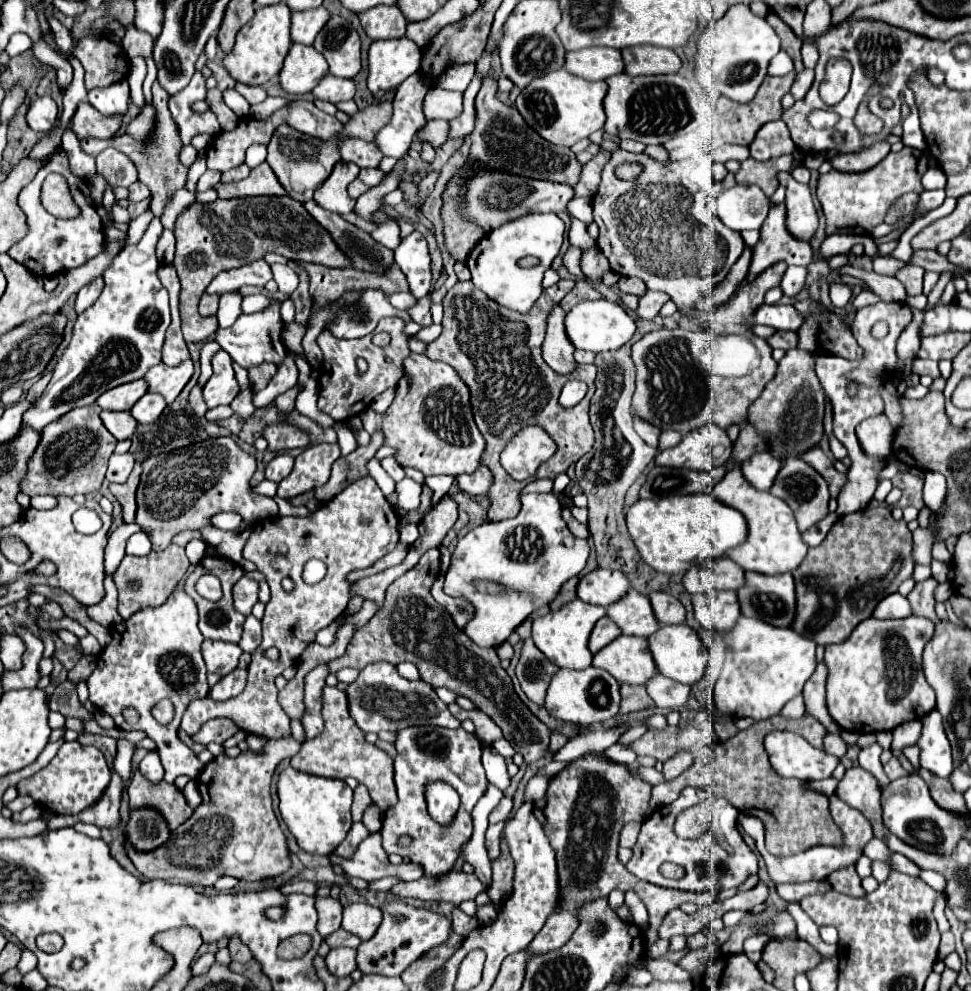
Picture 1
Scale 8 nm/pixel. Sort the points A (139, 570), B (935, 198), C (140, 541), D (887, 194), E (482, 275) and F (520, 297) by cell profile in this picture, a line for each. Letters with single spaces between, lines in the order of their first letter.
A
B
C
D
E F

